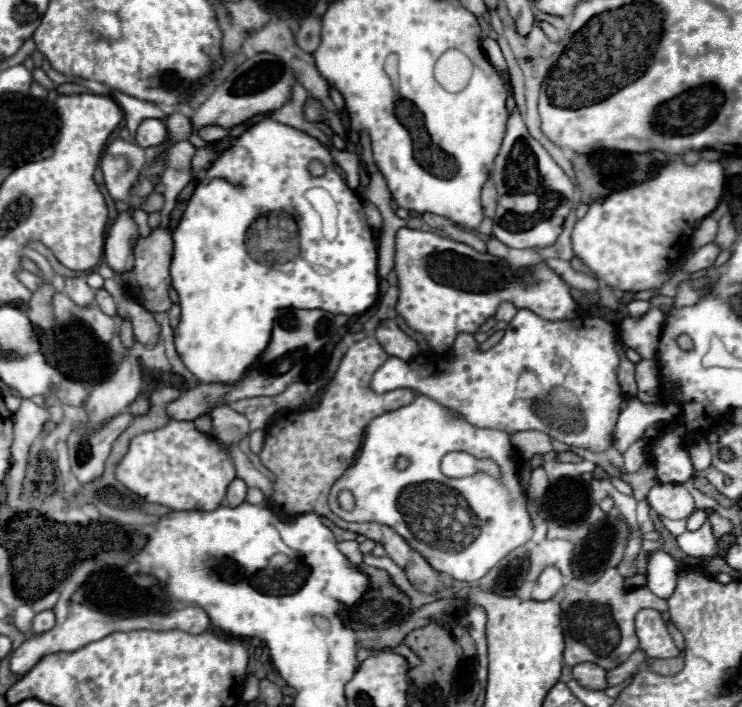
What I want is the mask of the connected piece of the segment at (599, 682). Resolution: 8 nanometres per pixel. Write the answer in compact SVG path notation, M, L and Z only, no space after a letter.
M577 664L573 666L573 678L587 690L605 690L607 688L607 672L597 664Z

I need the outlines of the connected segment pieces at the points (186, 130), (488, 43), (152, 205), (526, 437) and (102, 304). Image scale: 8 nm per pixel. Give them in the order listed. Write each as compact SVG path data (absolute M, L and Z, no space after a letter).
M173 112L169 114L169 118L165 120L167 128L169 128L169 140L183 140L187 138L193 128L191 128L191 120L179 112Z
M485 38L483 40L483 50L485 50L485 54L487 54L487 58L489 58L489 62L495 66L495 70L501 74L501 76L509 76L507 72L507 64L505 64L505 58L503 58L503 54L501 54L501 48L499 48L499 44L497 44L497 40L493 40L493 38Z
M151 192L151 194L143 200L141 208L143 208L147 214L161 210L161 208L163 208L163 196L161 196L161 194L157 194L157 192Z
M517 432L513 434L513 442L525 460L531 460L535 454L547 454L553 450L551 438L545 432Z
M97 290L97 292L95 292L95 304L97 304L107 316L117 316L115 300L113 300L113 296L111 296L107 290Z

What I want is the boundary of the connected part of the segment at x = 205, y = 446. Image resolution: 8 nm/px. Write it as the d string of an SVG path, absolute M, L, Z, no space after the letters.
M169 420L167 426L139 434L131 440L129 452L123 456L123 460L115 468L115 476L121 484L125 484L131 492L139 494L147 502L163 504L173 510L215 510L223 500L227 486L235 478L235 466L231 464L231 456L211 440L211 436L199 432L193 422L179 422Z

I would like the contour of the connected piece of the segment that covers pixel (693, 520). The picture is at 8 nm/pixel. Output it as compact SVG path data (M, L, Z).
M695 510L689 518L687 518L687 530L697 530L701 528L701 524L707 520L707 512L705 510Z

